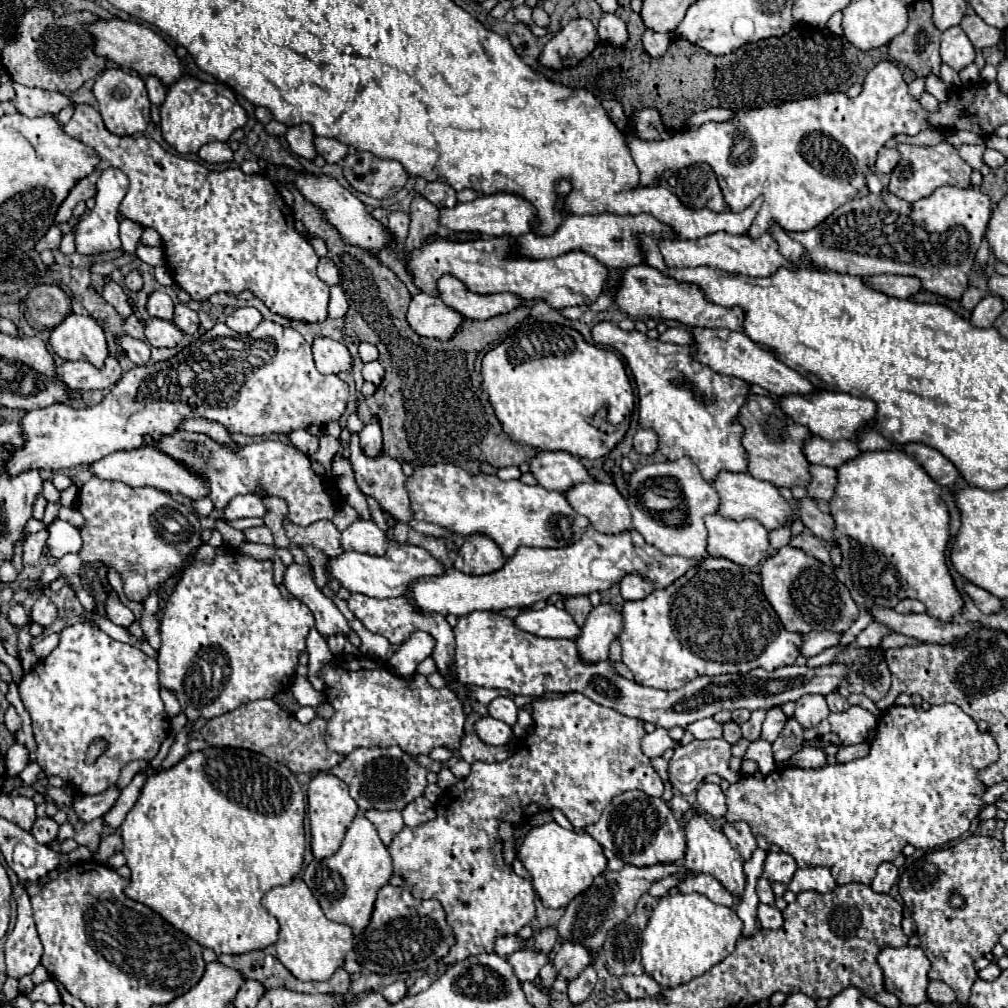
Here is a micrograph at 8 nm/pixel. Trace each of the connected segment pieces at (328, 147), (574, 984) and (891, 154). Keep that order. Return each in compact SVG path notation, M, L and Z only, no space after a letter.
M315 137L315 149L317 155L321 155L327 163L339 163L347 155L347 145L339 143L337 139Z
M591 965L585 967L585 971L583 971L577 979L569 981L569 1001L571 1001L573 1005L583 1003L583 1001L591 995L591 991L593 991L593 987L595 987L595 981L597 981L595 969L593 969Z
M885 147L885 149L881 149L879 155L877 155L875 171L877 171L877 173L891 173L893 167L899 163L899 159L901 159L901 157L899 157L897 149L889 149L889 147Z

